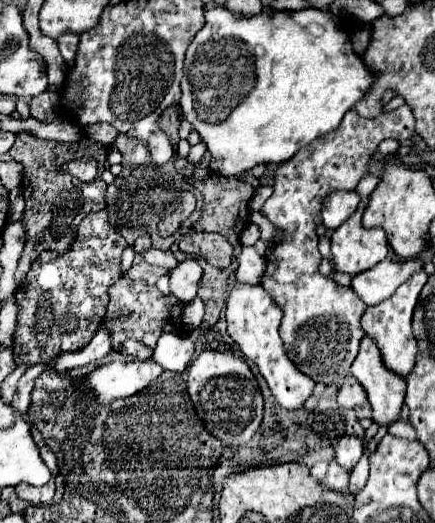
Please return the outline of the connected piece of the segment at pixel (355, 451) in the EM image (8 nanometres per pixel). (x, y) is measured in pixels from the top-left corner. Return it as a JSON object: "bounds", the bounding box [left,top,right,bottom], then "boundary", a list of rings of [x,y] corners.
{"bounds":[335,435,363,471],"boundary":[[[355,435],[341,436],[335,446],[335,460],[341,467],[351,471],[363,455],[363,443]]]}

